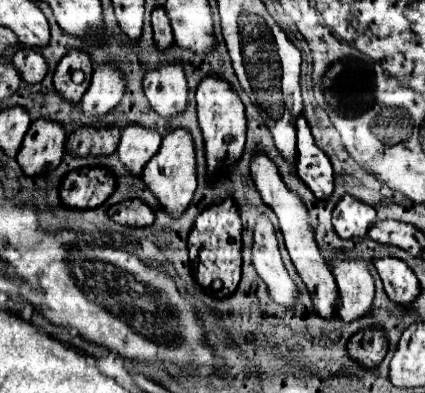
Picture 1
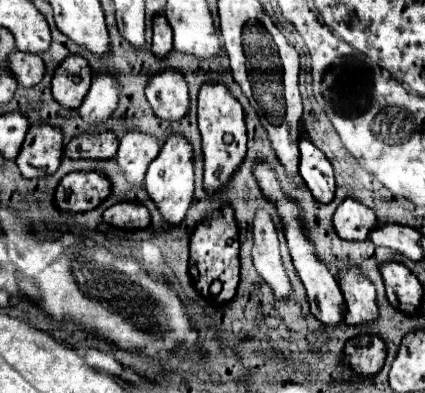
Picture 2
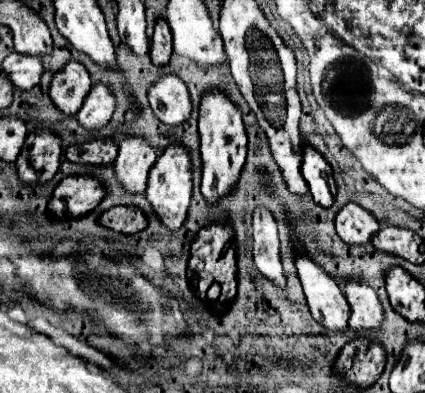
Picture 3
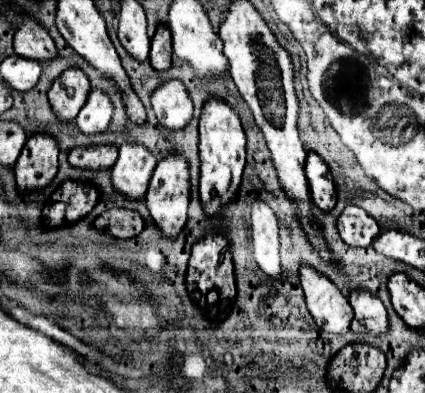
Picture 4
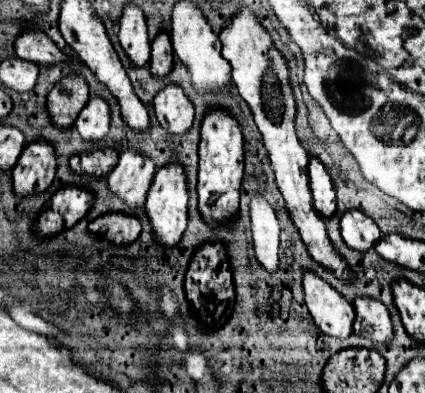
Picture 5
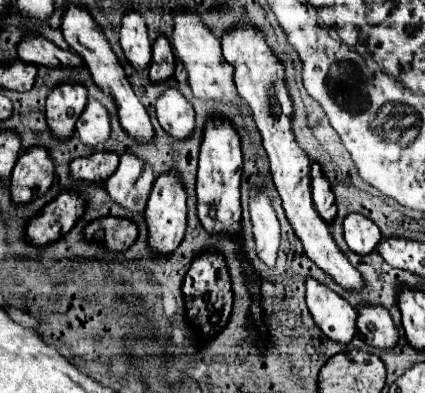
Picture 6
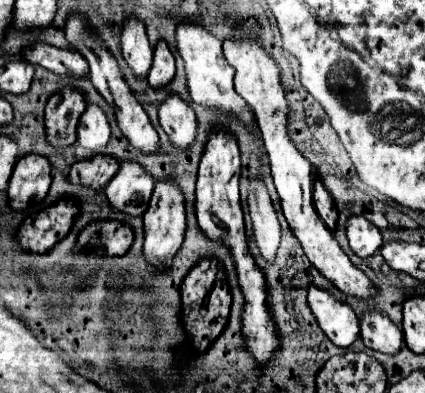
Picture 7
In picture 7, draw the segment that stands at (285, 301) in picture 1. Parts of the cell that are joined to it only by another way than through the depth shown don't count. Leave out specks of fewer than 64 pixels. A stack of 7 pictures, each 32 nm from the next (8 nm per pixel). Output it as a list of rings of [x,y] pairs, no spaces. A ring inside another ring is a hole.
[[[250,182],[248,210],[250,210],[254,238],[256,238],[260,256],[268,264],[272,264],[276,258],[278,244],[280,244],[280,224],[278,224],[276,210],[272,206],[272,200],[264,182]]]

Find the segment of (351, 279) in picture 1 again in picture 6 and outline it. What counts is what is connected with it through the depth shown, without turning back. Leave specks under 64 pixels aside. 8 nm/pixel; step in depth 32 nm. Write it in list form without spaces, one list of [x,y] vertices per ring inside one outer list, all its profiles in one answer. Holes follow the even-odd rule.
[[[360,304],[356,328],[358,334],[372,346],[392,348],[398,342],[398,330],[388,310],[380,308],[380,304]]]

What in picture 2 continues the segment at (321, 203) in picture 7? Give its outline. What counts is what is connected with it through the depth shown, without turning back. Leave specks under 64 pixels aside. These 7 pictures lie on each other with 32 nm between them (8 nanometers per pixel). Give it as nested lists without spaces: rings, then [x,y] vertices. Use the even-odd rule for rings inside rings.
[[[300,126],[300,166],[298,166],[298,172],[318,202],[326,204],[334,198],[336,184],[334,184],[332,164],[324,156],[324,152],[312,144],[308,132],[302,126]]]

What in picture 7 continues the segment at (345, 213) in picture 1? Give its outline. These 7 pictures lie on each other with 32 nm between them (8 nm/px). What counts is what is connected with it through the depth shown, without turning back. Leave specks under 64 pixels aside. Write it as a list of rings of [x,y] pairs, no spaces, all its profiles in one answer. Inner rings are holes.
[[[350,216],[346,220],[346,238],[354,254],[372,256],[382,246],[380,230],[362,216]]]

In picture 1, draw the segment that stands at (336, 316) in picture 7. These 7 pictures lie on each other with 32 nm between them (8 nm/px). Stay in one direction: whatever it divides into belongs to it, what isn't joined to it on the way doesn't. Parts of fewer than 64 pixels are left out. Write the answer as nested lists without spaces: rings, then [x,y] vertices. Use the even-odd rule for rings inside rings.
[[[254,152],[250,174],[252,174],[256,190],[262,196],[264,204],[270,206],[276,212],[278,220],[280,220],[280,232],[282,232],[286,250],[288,250],[288,254],[292,258],[294,268],[298,270],[300,278],[302,278],[302,282],[306,284],[306,288],[312,294],[312,302],[314,302],[316,314],[320,314],[322,318],[334,318],[334,302],[336,302],[336,296],[338,296],[336,294],[336,284],[334,284],[334,278],[330,274],[328,264],[324,262],[324,258],[322,258],[322,254],[318,250],[316,234],[314,234],[314,228],[310,226],[310,220],[308,220],[308,208],[306,208],[306,204],[302,202],[302,198],[296,192],[292,192],[286,186],[286,182],[282,180],[276,164],[270,160],[268,154]]]

